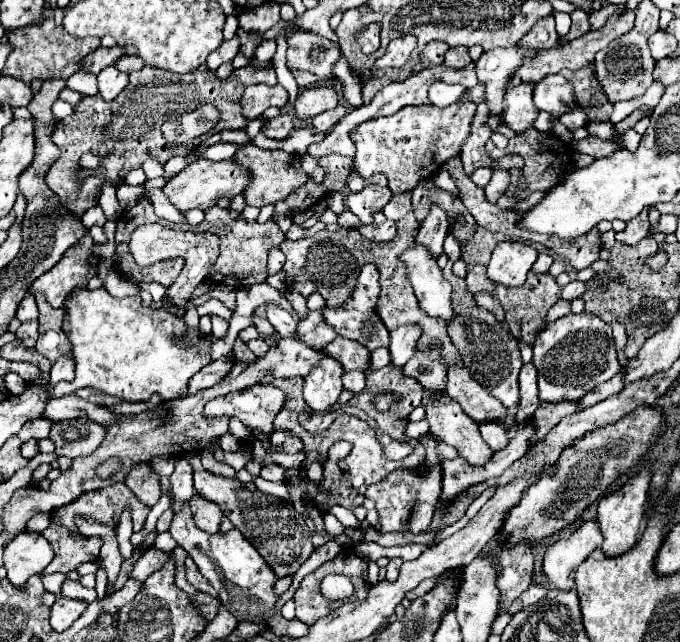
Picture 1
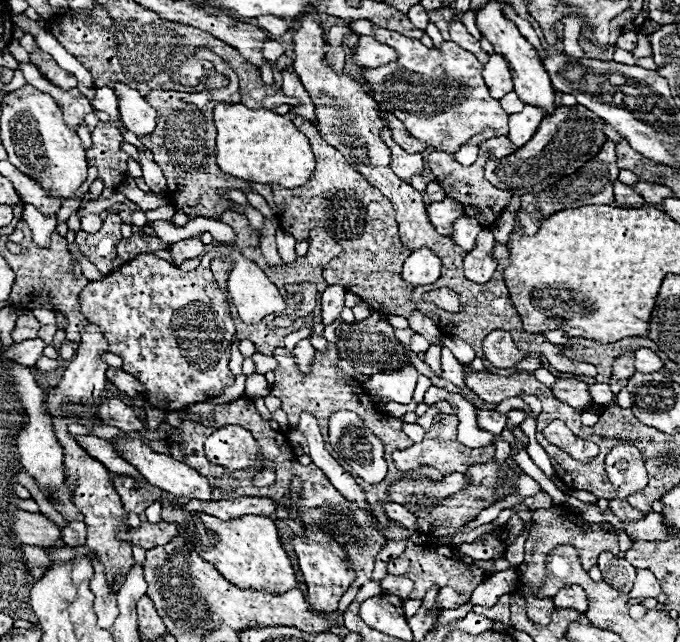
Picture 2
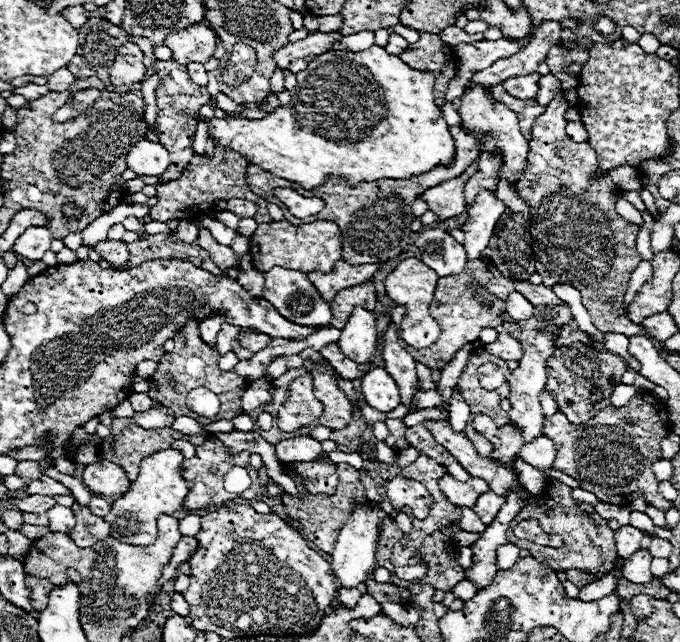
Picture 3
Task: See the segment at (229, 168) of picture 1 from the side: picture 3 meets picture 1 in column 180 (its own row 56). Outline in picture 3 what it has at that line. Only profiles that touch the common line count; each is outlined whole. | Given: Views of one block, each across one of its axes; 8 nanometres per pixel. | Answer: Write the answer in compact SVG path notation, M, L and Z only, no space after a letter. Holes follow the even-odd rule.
M194 24L182 32L172 32L166 36L164 46L172 50L172 60L176 64L186 66L188 62L204 64L212 58L216 38L214 32L208 30L204 24Z

